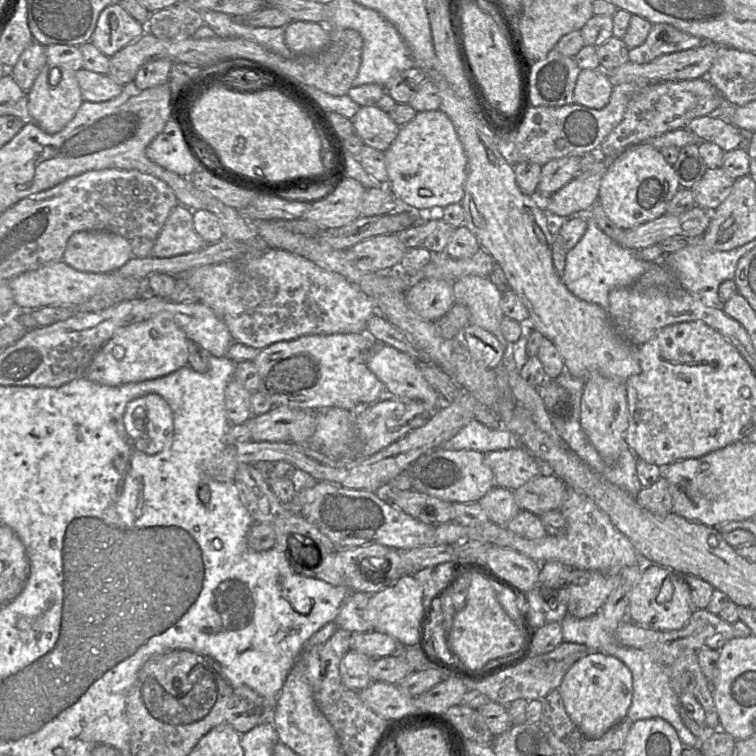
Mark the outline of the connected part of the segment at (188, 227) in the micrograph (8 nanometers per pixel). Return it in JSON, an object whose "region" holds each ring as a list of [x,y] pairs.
{"region":[[[178,204],[155,240],[150,257],[168,258],[196,252],[208,244],[194,227],[193,211]]]}

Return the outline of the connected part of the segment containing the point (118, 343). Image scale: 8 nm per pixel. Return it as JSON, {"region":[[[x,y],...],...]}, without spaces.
{"region":[[[169,313],[119,328],[91,361],[84,376],[108,386],[137,383],[166,376],[187,365],[191,342]]]}

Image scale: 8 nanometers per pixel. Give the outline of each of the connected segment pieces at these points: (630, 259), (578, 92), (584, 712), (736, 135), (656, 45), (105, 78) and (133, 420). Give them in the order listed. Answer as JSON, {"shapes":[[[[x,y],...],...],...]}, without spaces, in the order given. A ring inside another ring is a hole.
{"shapes":[[[[587,215],[587,229],[576,246],[567,253],[562,280],[577,298],[608,310],[611,290],[633,285],[652,267],[652,263],[637,257],[637,251],[639,250],[624,248],[613,241]]],[[[601,68],[581,70],[576,80],[573,102],[590,109],[602,109],[610,99],[613,85]]],[[[591,652],[571,666],[557,689],[572,722],[585,737],[595,740],[626,717],[633,695],[632,674],[618,658]]],[[[718,115],[701,116],[693,119],[686,129],[698,135],[702,141],[714,143],[723,151],[737,149],[746,142],[746,133]]],[[[653,24],[644,43],[629,49],[629,60],[644,64],[662,55],[700,47],[704,40],[683,32],[670,24]]],[[[81,68],[75,72],[84,101],[104,102],[118,97],[123,86],[116,83],[109,75],[102,75]]],[[[147,394],[128,403],[123,415],[133,446],[148,455],[164,450],[173,437],[173,413],[158,394]]]]}

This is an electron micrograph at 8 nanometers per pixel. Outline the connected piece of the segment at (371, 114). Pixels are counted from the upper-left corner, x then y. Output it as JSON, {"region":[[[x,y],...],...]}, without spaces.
{"region":[[[363,106],[350,119],[354,133],[363,141],[364,145],[378,151],[389,149],[399,133],[399,126],[388,113],[377,106]]]}

